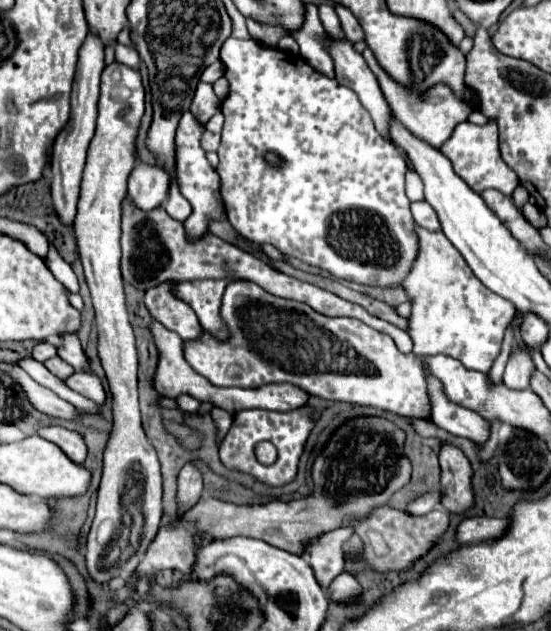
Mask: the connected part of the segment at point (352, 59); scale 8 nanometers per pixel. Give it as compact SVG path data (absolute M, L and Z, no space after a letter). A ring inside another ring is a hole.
M331 37L331 45L327 49L331 49L331 59L335 61L335 79L359 95L359 101L373 117L375 129L385 137L391 109L365 59L347 39Z

